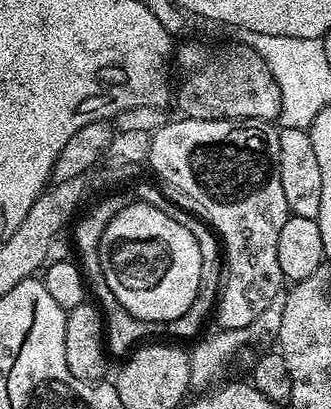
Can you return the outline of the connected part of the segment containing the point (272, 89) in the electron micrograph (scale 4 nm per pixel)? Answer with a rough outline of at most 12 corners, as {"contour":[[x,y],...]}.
{"contour":[[244,42],[181,43],[184,117],[273,122],[282,93]]}

